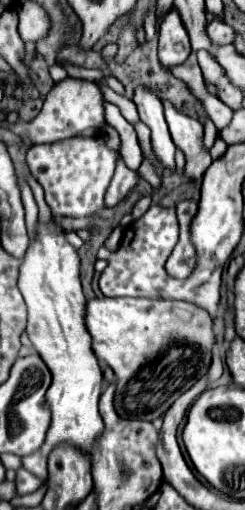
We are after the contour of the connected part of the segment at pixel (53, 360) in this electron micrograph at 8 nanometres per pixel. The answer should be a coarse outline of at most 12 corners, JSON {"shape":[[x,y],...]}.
{"shape":[[40,224],[20,266],[32,346],[52,372],[52,424],[60,442],[92,454],[102,370],[84,324],[80,260]]}

